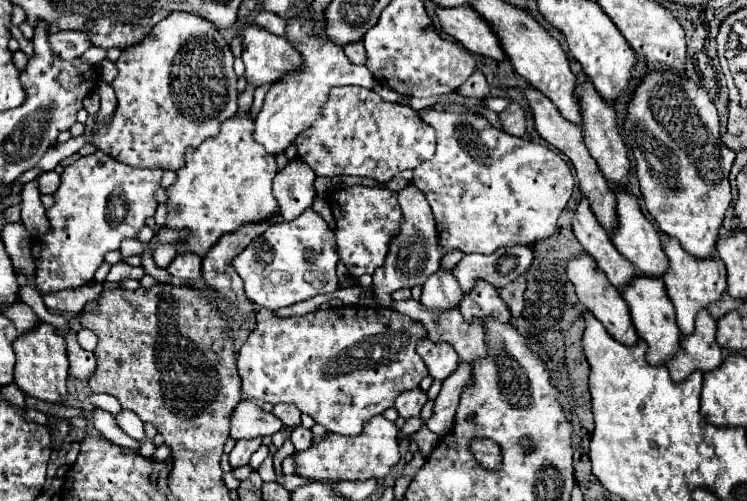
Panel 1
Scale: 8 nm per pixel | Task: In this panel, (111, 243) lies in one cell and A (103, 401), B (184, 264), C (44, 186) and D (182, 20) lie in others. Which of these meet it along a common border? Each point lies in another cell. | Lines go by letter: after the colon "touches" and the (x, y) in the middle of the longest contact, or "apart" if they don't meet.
A: apart
B: apart
C: touches (58, 185)
D: touches (127, 164)

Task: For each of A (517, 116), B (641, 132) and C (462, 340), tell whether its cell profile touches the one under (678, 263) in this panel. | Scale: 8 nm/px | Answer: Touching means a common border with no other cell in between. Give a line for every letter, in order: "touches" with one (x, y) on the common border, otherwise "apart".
A: apart
B: touches (687, 250)
C: apart

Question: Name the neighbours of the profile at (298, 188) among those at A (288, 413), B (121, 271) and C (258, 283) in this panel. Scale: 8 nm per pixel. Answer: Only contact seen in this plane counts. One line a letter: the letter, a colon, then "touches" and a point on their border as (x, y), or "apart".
A: apart
B: apart
C: touches (296, 217)

